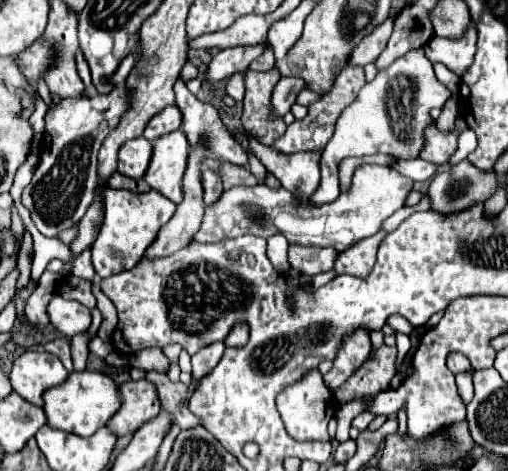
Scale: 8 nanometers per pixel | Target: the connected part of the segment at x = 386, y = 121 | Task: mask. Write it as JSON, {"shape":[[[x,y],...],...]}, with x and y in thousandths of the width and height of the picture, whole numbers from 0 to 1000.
{"shape":[[[831,102],[795,115],[760,149],[744,153],[740,166],[705,195],[701,212],[665,251],[657,289],[634,323],[634,382],[610,429],[642,433],[657,429],[669,416],[665,348],[677,335],[764,327],[780,340],[819,340],[835,314],[835,276],[854,259],[854,251],[846,251],[846,234],[870,229],[894,204],[894,195],[862,174],[850,149],[850,132],[835,119]]]}

